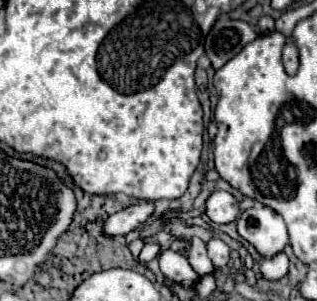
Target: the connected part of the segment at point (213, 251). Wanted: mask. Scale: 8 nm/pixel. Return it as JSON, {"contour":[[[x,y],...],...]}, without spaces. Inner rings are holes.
{"contour":[[[212,237],[208,243],[206,243],[206,249],[208,249],[208,257],[210,261],[214,263],[214,267],[226,267],[228,259],[230,259],[230,249],[228,245],[222,241],[222,239],[216,239]]]}

